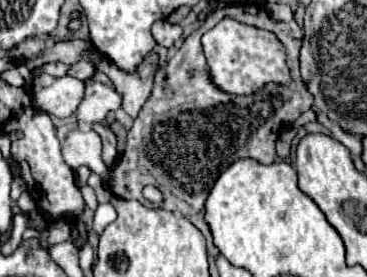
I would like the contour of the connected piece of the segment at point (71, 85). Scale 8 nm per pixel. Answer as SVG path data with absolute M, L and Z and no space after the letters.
M65 75L65 77L59 77L53 85L35 91L33 103L37 109L49 111L49 115L65 119L73 115L73 111L77 109L77 103L81 103L83 89L85 89L83 81L71 75Z

